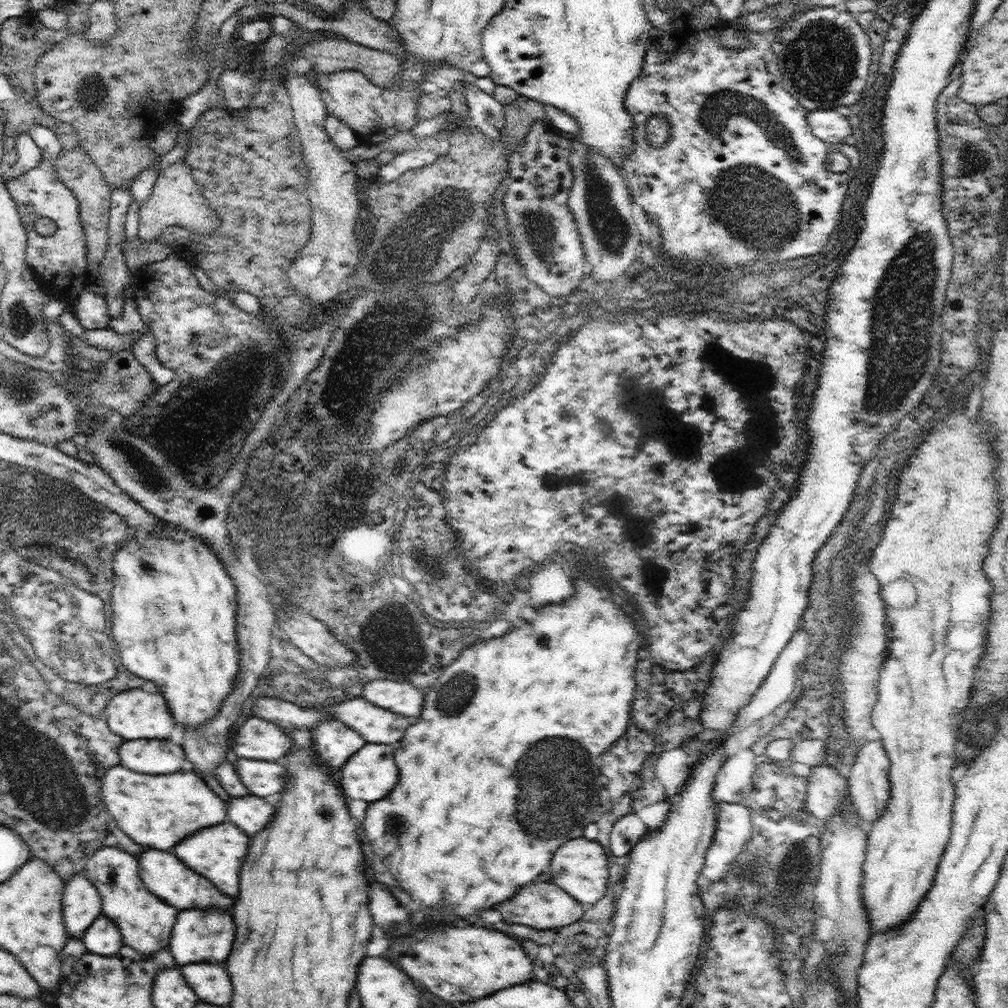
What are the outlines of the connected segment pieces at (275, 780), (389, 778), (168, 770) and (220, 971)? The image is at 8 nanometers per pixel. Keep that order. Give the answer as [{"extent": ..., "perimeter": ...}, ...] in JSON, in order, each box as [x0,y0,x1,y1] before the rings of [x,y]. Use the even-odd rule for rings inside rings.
[{"extent":[235,757,288,796],"perimeter":[[[239,757],[235,769],[252,795],[270,796],[281,792],[287,784],[288,771],[283,760],[262,761]]]},{"extent":[340,743,398,803],"perimeter":[[[366,743],[357,750],[340,768],[340,783],[346,798],[368,803],[387,798],[386,794],[398,782],[398,765],[394,760],[395,746],[390,744]]]},{"extent":[120,740,184,774],"perimeter":[[[128,740],[120,746],[122,764],[144,774],[172,774],[184,764],[182,746],[170,740]]]},{"extent":[181,964,232,1006],"perimeter":[[[188,964],[181,965],[182,974],[188,986],[194,990],[198,1000],[224,1006],[232,998],[232,982],[224,968],[214,964]]]}]

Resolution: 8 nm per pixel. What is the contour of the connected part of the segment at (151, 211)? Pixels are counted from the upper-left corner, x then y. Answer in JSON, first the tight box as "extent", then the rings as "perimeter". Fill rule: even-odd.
{"extent":[138,159,221,244],"perimeter":[[[183,159],[170,164],[158,175],[152,193],[139,204],[139,220],[138,238],[144,244],[157,241],[169,226],[177,225],[199,235],[212,235],[220,227],[221,222],[216,209],[201,193],[189,166]]]}

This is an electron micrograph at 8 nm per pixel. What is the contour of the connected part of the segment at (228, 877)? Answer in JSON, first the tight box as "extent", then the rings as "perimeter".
{"extent":[174,820,251,896],"perimeter":[[[224,820],[218,826],[198,830],[190,838],[184,838],[176,848],[174,854],[192,870],[198,874],[204,872],[204,878],[208,878],[220,892],[236,896],[238,894],[238,882],[240,882],[240,868],[244,864],[244,858],[248,854],[251,836],[239,829],[232,821]]]}

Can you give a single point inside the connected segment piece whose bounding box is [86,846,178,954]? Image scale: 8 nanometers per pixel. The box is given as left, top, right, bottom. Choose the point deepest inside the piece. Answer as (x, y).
(145, 921)

